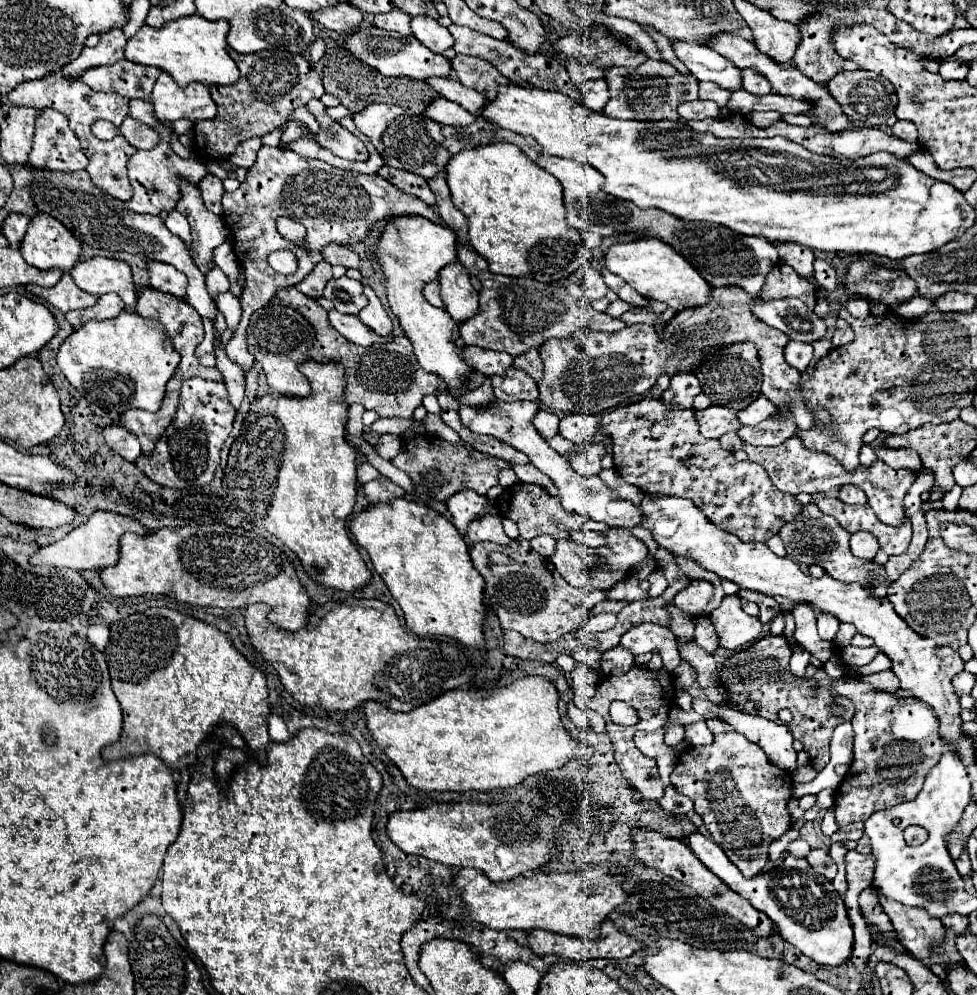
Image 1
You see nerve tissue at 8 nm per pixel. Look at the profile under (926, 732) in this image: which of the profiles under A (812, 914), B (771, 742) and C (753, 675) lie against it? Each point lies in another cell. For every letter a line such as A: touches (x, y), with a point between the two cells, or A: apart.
A: apart
B: apart
C: touches (844, 696)

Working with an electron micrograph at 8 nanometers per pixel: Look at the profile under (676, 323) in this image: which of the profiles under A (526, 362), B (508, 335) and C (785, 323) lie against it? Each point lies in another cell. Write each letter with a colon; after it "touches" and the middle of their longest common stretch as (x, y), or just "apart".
A: touches (542, 364)
B: touches (583, 329)
C: touches (765, 322)

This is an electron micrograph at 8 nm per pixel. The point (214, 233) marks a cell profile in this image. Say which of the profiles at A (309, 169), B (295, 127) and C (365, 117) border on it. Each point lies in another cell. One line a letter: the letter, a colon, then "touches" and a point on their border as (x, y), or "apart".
A: touches (226, 224)
B: apart
C: apart

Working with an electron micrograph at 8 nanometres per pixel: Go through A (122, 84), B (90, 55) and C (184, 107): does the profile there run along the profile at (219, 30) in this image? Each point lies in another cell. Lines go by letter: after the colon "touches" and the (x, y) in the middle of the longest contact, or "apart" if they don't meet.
A: touches (143, 64)
B: touches (124, 48)
C: touches (179, 84)

